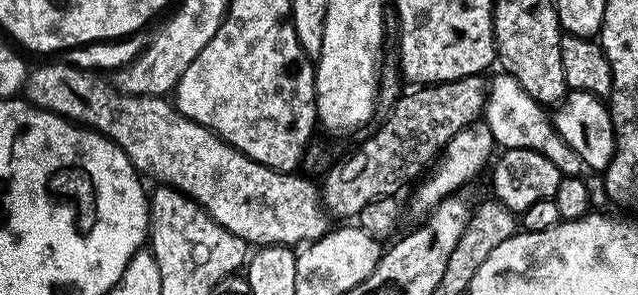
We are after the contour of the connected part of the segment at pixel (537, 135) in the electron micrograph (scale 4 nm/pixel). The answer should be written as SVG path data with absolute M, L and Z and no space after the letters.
M497 72L493 82L491 78L491 85L488 87L485 99L483 121L487 128L491 128L491 136L498 147L506 150L527 148L539 152L555 162L562 175L565 176L577 176L582 173L583 164L579 160L579 152L575 152L575 148L571 148L567 144L567 140L563 140L563 136L559 136L546 107L542 106L540 102L536 102L525 91L523 84L519 84L519 80L515 80L515 76Z

